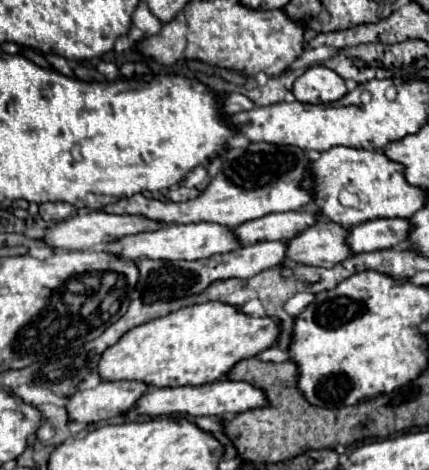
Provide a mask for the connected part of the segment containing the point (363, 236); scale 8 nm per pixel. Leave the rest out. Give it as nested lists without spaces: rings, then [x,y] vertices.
[[[375,218],[375,220],[353,226],[347,242],[353,252],[375,252],[375,250],[393,248],[399,242],[405,242],[405,234],[409,234],[409,220],[405,220],[405,218]]]

